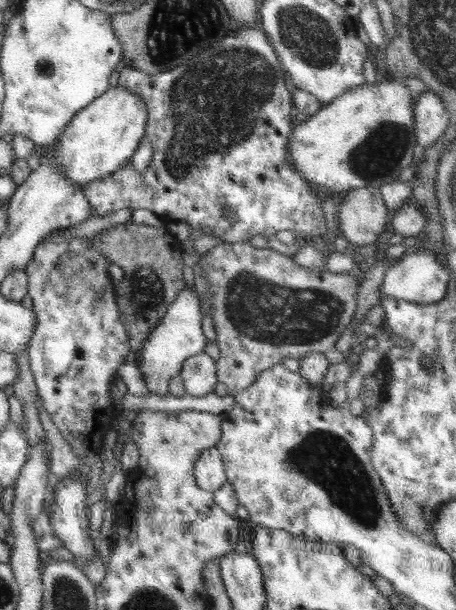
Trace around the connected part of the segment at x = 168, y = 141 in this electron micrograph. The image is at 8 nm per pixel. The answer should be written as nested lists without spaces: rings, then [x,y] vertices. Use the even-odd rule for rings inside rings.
[[[235,28],[231,34],[228,34],[224,39],[209,45],[205,50],[191,58],[189,62],[185,62],[183,66],[177,66],[173,70],[165,71],[154,75],[153,78],[119,78],[118,86],[132,90],[135,94],[140,94],[147,105],[148,117],[146,126],[155,126],[154,137],[151,139],[153,147],[153,157],[151,163],[144,170],[144,172],[137,172],[131,162],[127,163],[123,168],[117,172],[110,174],[107,178],[96,180],[81,186],[81,192],[87,198],[89,204],[92,206],[90,218],[101,218],[121,210],[121,208],[130,208],[137,210],[137,208],[147,208],[155,214],[168,215],[178,221],[189,223],[192,228],[211,228],[211,236],[216,236],[221,239],[223,243],[234,242],[249,242],[253,236],[263,236],[264,238],[273,241],[277,232],[282,230],[290,230],[300,236],[301,239],[321,239],[329,235],[329,229],[325,225],[323,211],[321,205],[323,204],[323,194],[319,192],[317,187],[309,186],[306,180],[300,175],[299,169],[295,170],[292,166],[291,159],[289,159],[289,149],[287,147],[288,140],[292,130],[294,129],[294,121],[291,120],[289,112],[294,106],[292,100],[292,90],[290,83],[287,80],[286,73],[282,64],[275,54],[273,45],[270,43],[268,35],[258,29],[242,29]],[[225,210],[233,211],[236,218],[230,220],[224,216]]]

